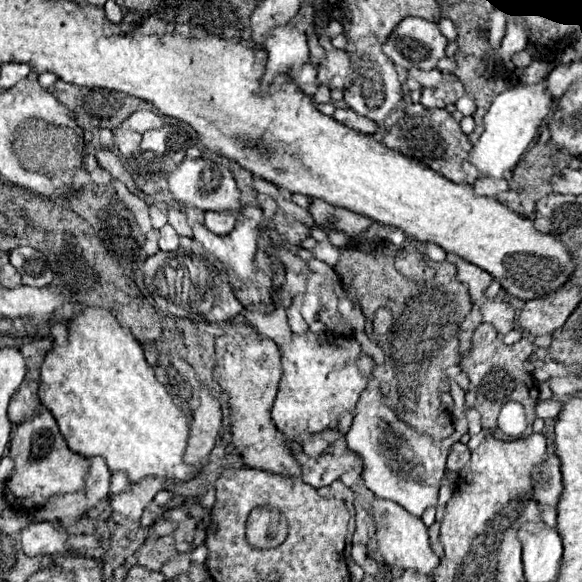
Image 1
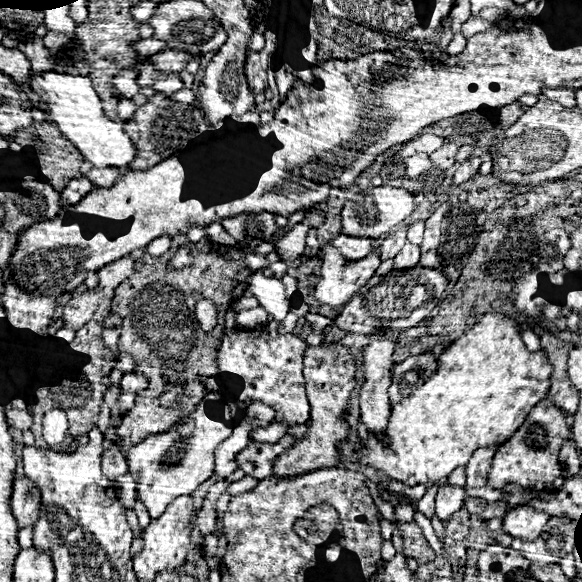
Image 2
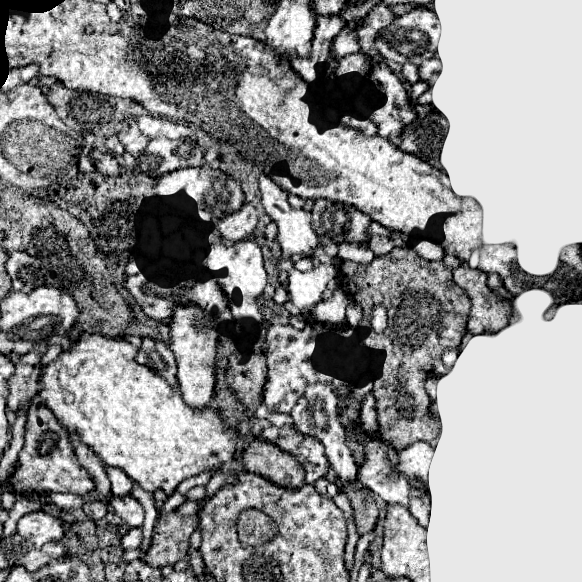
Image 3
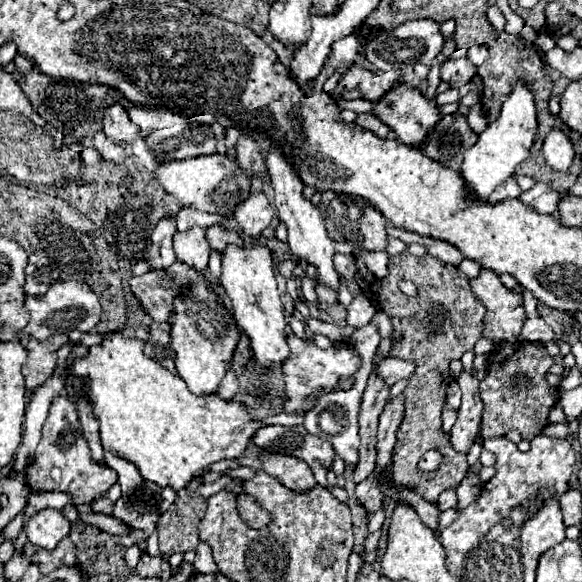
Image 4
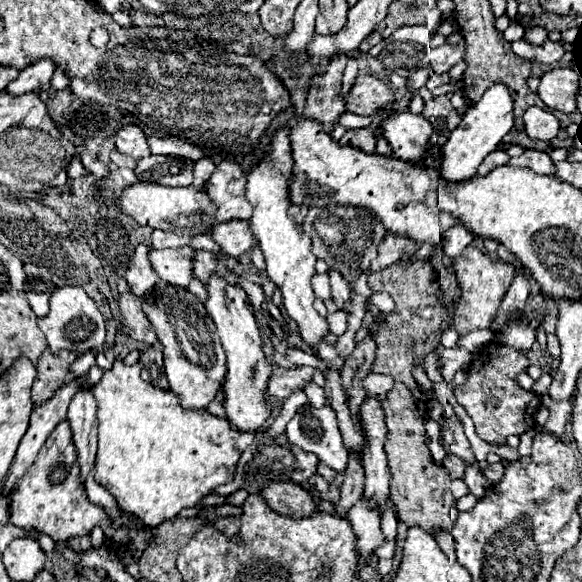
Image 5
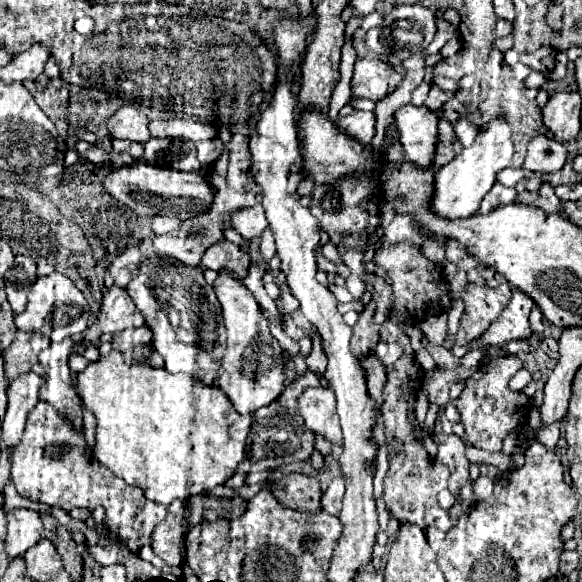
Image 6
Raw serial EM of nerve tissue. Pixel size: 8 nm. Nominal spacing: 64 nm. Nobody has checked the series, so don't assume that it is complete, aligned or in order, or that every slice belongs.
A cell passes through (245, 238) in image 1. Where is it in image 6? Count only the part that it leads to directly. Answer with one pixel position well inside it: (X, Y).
(253, 368)

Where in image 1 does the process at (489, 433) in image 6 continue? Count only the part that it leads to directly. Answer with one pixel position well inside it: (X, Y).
(497, 374)

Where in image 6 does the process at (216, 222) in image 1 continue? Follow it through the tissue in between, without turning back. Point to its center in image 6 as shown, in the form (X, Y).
(249, 223)

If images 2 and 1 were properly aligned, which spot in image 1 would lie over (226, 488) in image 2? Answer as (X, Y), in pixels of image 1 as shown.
(348, 498)

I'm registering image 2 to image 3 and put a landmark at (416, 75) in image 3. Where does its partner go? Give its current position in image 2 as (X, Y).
(188, 63)

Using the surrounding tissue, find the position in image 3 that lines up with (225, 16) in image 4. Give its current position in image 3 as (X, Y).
(232, 26)

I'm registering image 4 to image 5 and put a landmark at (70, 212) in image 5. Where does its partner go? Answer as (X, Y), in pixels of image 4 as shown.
(83, 201)

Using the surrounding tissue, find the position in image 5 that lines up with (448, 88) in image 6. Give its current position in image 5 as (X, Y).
(444, 72)

